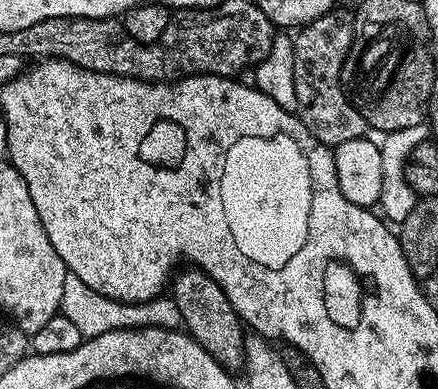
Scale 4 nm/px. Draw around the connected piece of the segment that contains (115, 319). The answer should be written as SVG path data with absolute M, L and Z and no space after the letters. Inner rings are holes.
M67 272L64 279L64 295L60 312L68 319L72 319L72 323L76 323L76 327L80 327L83 338L104 335L108 331L120 331L121 329L183 328L180 307L176 307L173 296L153 297L144 303L128 303L127 301L108 299L108 295L100 295L100 291L92 291L92 287L88 287L88 283L84 283L84 279L80 279L72 272ZM88 315L94 315L94 317L88 317Z

